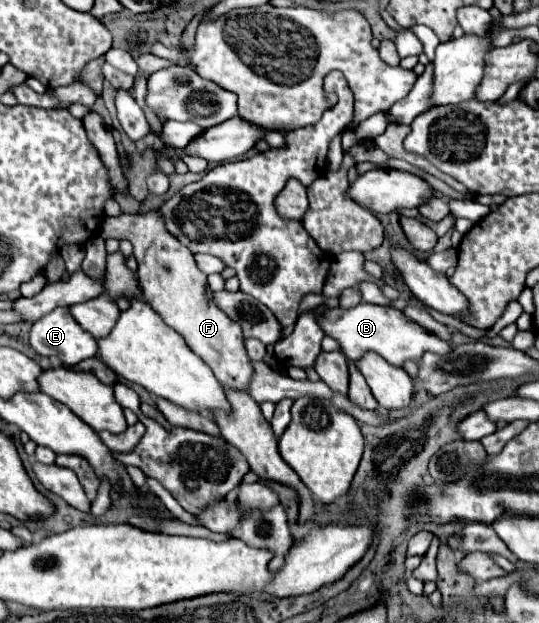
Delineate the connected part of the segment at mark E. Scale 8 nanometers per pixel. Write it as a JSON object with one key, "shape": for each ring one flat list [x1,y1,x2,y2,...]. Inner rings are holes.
{"shape":[[58,307,34,321,30,345,38,355,58,357,64,365,78,365,98,353,96,339,74,323,68,307]]}

